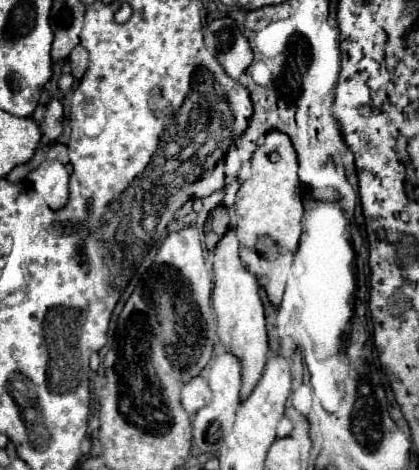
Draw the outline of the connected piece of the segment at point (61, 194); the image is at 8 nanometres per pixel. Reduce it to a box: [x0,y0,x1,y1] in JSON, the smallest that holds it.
[38,161,70,209]

